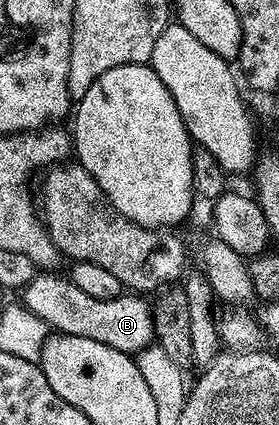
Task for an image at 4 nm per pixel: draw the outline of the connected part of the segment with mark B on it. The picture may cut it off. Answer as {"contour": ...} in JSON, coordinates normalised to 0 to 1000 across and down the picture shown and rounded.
{"contour":[[[147,638],[82,682],[86,725],[154,751],[179,776],[208,786],[283,788],[341,798],[412,824],[487,835],[552,805],[548,736],[538,715],[509,696],[437,689],[401,706],[348,706],[297,687],[244,652],[215,652],[204,638]]]}

